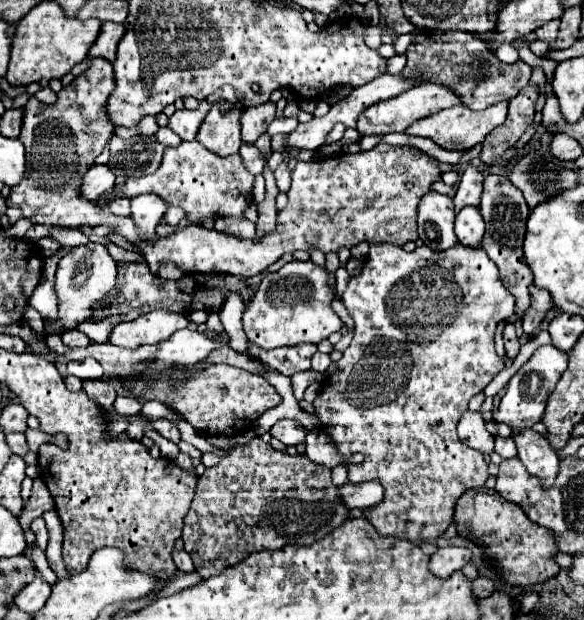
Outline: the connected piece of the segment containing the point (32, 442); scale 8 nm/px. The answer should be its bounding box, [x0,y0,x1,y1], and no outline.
[25,429,52,453]

